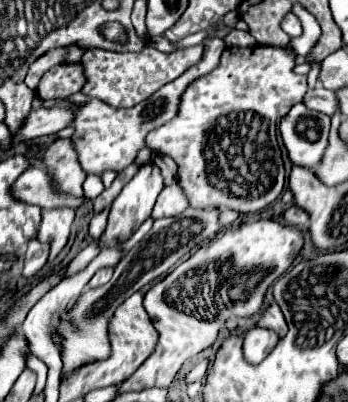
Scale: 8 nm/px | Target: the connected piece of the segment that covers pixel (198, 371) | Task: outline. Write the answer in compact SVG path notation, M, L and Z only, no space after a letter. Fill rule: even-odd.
M207 359L202 360L199 362L187 375L186 375L186 382L192 383L195 381L202 380L208 370L209 361Z

